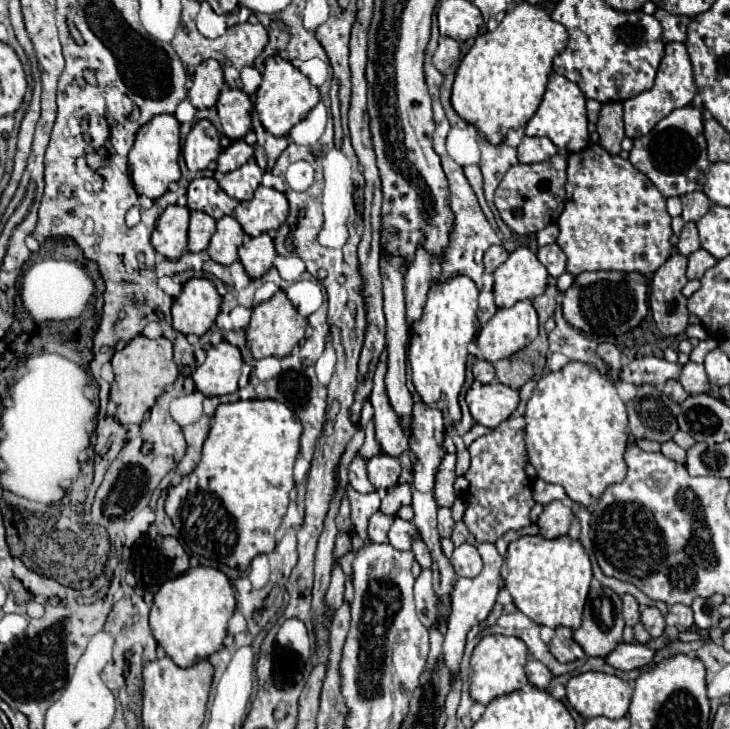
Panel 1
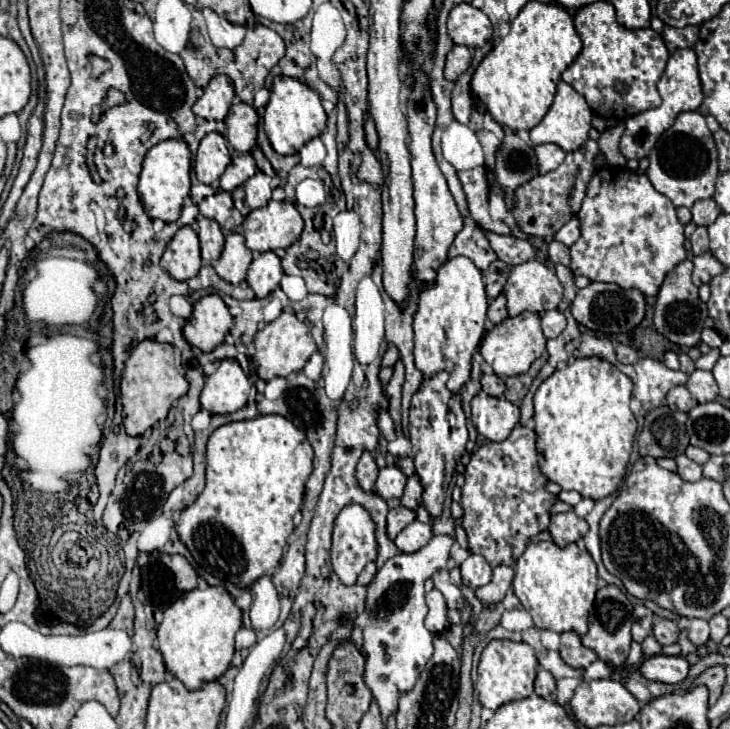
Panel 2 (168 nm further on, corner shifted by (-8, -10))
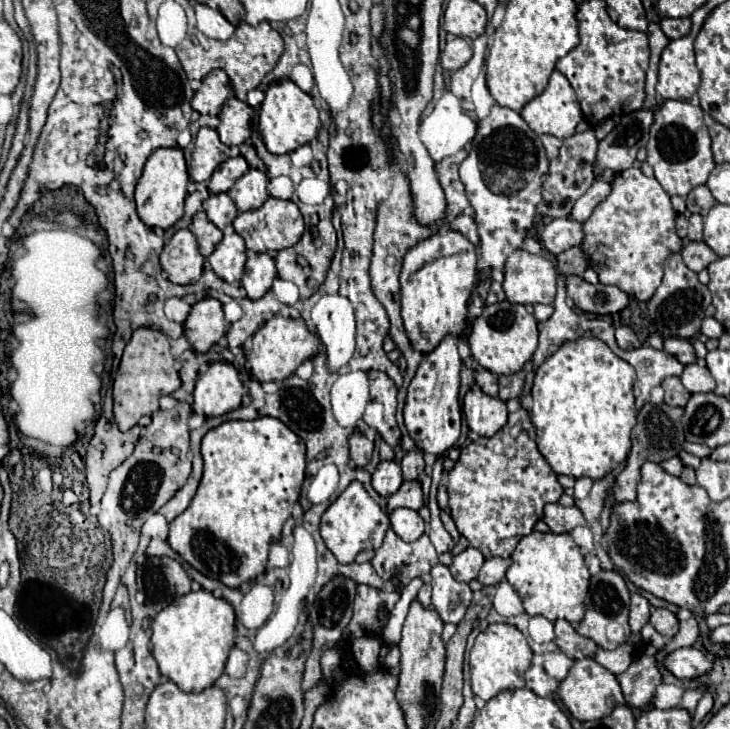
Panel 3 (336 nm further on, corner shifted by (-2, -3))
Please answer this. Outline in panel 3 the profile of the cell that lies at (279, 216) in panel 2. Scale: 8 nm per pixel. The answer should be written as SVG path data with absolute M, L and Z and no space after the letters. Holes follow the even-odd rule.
M268 197L268 201L254 211L240 213L234 219L236 233L246 241L246 247L254 253L268 253L268 251L282 251L298 243L304 233L304 217L294 201L284 201L276 197Z

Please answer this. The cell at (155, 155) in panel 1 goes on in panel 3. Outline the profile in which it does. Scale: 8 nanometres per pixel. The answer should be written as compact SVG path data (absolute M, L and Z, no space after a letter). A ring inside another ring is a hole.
M164 147L156 149L144 165L144 173L136 185L136 205L138 217L146 227L160 227L170 229L176 221L184 215L184 199L186 199L186 185L188 185L188 169L184 161L184 153L180 147Z

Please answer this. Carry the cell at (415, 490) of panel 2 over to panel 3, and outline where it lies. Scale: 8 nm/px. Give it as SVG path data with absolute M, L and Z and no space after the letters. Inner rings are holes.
M408 451L402 461L402 473L404 473L404 479L412 481L412 479L418 479L424 471L424 459L422 459L422 451Z

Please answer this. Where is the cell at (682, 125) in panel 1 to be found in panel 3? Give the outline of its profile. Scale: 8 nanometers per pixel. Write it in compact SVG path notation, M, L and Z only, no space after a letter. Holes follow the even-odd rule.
M668 99L654 111L654 123L650 127L648 139L648 163L652 165L658 183L668 195L686 197L690 189L704 185L710 171L714 169L714 159L710 151L710 133L704 125L704 111L690 105L688 101Z

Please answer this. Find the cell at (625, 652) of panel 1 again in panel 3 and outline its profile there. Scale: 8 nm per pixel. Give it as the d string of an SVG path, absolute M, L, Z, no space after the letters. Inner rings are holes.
M686 647L686 649L678 649L678 651L670 653L664 659L664 665L678 679L696 679L696 677L708 675L710 667L714 663L696 647Z

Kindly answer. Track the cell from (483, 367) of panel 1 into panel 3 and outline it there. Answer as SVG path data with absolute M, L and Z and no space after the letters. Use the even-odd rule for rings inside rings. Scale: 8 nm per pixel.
M486 369L476 371L476 383L482 391L486 391L486 395L490 397L498 397L498 377Z

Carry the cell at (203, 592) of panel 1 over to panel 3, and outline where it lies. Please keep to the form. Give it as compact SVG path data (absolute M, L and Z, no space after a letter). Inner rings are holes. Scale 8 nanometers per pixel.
M204 589L176 597L152 619L152 655L160 673L186 693L200 693L212 687L224 673L224 663L234 647L234 623L234 607L226 599L218 599Z

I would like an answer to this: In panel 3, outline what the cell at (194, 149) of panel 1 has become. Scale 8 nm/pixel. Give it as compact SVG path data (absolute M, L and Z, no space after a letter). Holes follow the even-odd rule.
M202 127L194 141L192 165L189 165L189 175L192 180L202 183L212 177L220 163L230 157L230 149L220 143L216 129Z

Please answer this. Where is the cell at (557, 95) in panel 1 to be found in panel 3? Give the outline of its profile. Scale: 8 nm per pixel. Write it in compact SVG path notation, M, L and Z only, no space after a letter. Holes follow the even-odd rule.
M560 71L550 75L548 87L526 103L520 115L538 135L548 133L558 139L574 135L576 125L582 121L576 93Z

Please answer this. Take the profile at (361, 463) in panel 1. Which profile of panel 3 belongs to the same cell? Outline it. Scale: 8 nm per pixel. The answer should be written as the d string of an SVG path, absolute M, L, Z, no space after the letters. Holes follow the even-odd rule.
M354 431L348 439L348 445L350 445L350 459L358 465L358 467L364 467L368 465L370 457L372 457L372 441L360 433L360 431Z

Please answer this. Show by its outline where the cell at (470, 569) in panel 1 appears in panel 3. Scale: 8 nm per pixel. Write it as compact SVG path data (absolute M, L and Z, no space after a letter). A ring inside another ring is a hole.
M468 547L462 553L454 555L454 561L450 565L450 571L452 571L452 575L458 581L468 583L468 581L472 581L472 579L478 577L478 571L480 571L482 563L484 563L484 555L478 549Z

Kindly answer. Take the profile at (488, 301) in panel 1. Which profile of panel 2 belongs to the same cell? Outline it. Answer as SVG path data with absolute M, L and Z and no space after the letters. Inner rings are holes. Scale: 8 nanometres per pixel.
M500 294L496 300L490 302L488 306L488 320L492 324L500 324L504 318L508 318L508 312L506 312L506 298L504 294Z

